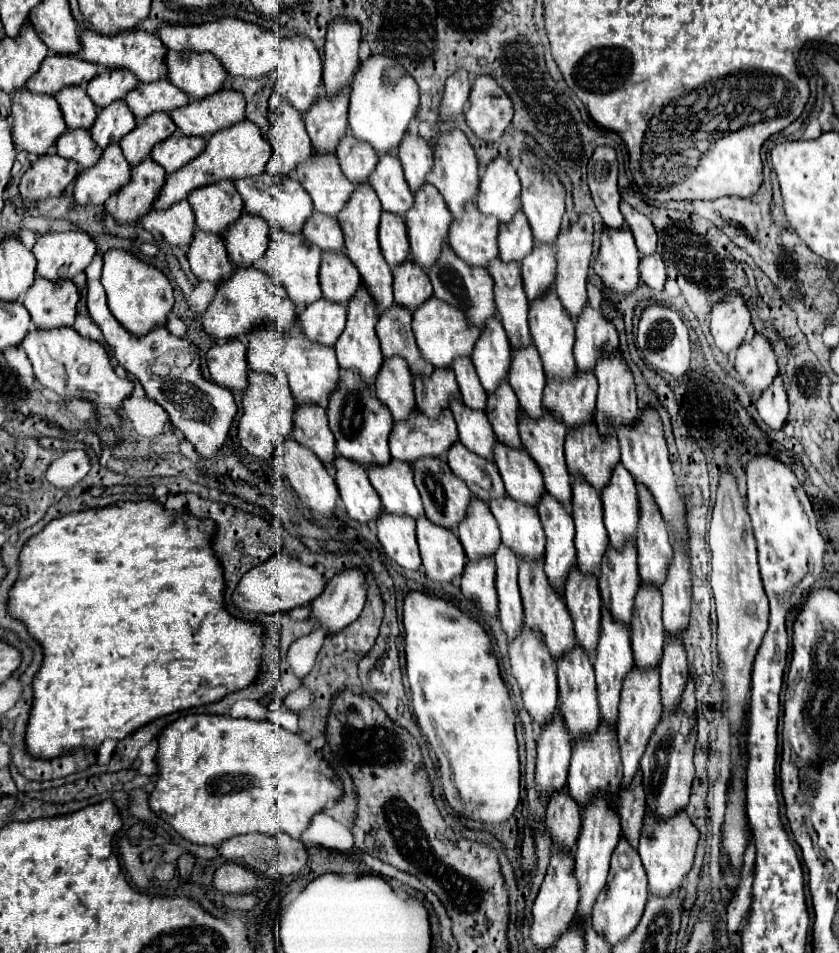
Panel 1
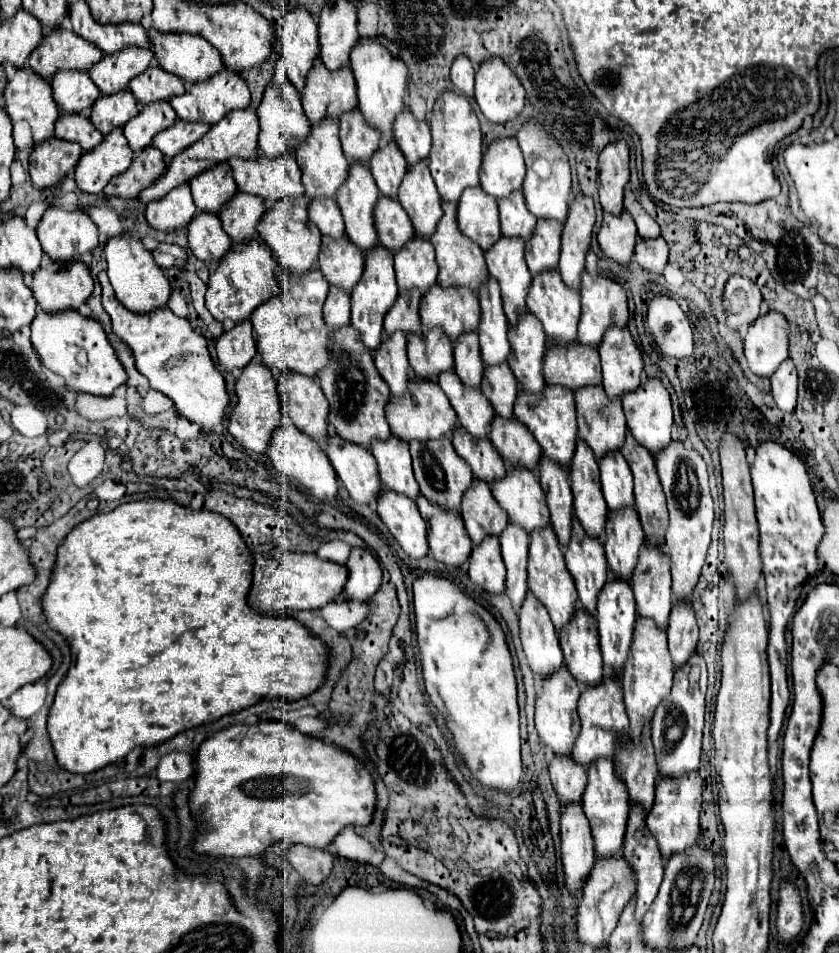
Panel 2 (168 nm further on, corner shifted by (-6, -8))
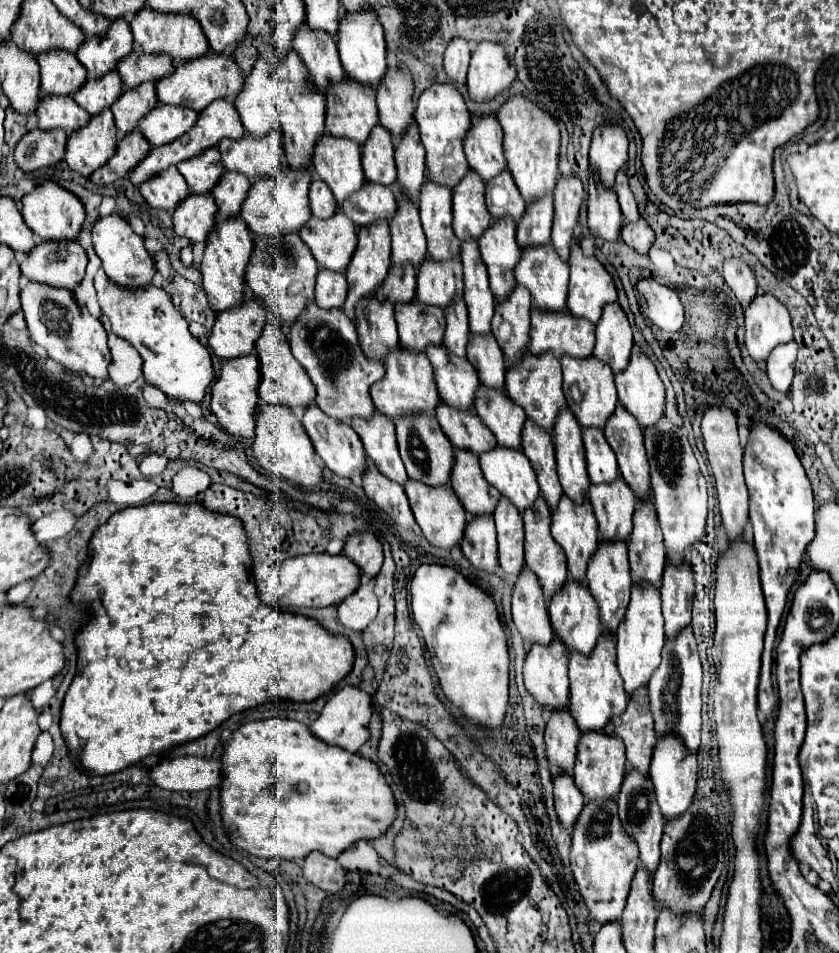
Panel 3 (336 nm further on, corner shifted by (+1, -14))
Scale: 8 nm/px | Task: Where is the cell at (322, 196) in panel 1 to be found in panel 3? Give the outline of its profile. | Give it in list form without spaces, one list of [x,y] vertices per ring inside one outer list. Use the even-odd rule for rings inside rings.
[[[291,50],[283,61],[279,61],[273,70],[279,78],[279,126],[285,132],[285,154],[287,162],[295,168],[299,166],[311,166],[311,152],[315,144],[325,134],[325,96],[315,94],[315,90],[307,90],[307,70],[303,70],[303,62],[299,62],[299,54]]]

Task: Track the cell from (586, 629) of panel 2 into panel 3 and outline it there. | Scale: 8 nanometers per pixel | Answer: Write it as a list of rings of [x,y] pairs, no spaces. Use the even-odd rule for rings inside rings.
[[[567,580],[563,584],[563,590],[559,590],[559,594],[555,594],[555,598],[551,598],[549,616],[551,616],[553,630],[565,642],[567,650],[579,650],[583,654],[589,654],[595,648],[597,638],[601,636],[599,634],[599,610],[595,610],[595,600],[591,598],[587,584],[579,586],[579,582]]]

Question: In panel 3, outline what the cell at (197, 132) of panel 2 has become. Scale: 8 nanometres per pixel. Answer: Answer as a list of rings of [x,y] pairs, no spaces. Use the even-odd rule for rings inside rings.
[[[157,102],[155,110],[141,118],[137,128],[153,146],[163,146],[185,134],[195,120],[195,110],[187,110],[187,106],[163,106],[163,102]]]

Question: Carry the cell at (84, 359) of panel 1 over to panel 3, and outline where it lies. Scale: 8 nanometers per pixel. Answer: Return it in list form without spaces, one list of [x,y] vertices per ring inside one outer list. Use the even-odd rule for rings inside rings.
[[[27,282],[27,286],[21,288],[19,294],[31,338],[47,350],[49,358],[63,364],[69,372],[85,370],[91,378],[107,378],[107,366],[111,362],[107,332],[99,318],[95,318],[85,306],[77,304],[71,290],[59,290],[57,286]]]

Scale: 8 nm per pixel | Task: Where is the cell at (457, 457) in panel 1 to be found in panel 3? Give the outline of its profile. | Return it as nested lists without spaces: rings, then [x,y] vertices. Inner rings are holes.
[[[439,402],[435,416],[455,448],[467,448],[479,456],[497,444],[491,430],[479,422],[475,410],[471,410],[471,414],[459,414],[459,410],[451,410],[451,406],[443,406],[443,402]]]

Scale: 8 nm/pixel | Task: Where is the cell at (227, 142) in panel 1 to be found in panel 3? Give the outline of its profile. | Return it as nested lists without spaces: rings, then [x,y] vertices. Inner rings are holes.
[[[219,98],[219,102],[211,102],[211,106],[207,106],[207,110],[203,110],[203,114],[199,114],[199,122],[195,122],[195,126],[183,134],[183,138],[177,138],[175,142],[167,144],[167,146],[157,146],[157,148],[151,148],[147,158],[143,158],[143,162],[139,162],[139,166],[135,166],[129,174],[129,180],[139,186],[141,182],[149,180],[151,176],[159,174],[161,170],[169,168],[169,166],[175,166],[179,164],[181,160],[187,160],[187,158],[193,158],[195,154],[203,152],[205,148],[209,146],[217,146],[221,138],[241,138],[245,134],[243,130],[243,124],[239,120],[239,114],[233,106],[233,102],[227,102],[223,98]]]

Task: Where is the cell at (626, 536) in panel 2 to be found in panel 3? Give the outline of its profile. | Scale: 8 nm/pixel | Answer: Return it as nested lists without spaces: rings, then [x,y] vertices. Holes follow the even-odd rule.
[[[617,478],[615,482],[609,482],[607,486],[589,486],[589,500],[593,504],[595,516],[597,516],[597,524],[599,524],[599,532],[603,534],[605,540],[625,540],[629,538],[631,530],[633,530],[633,512],[635,512],[635,494],[631,494],[631,490],[627,490],[627,482],[623,482],[623,478]]]

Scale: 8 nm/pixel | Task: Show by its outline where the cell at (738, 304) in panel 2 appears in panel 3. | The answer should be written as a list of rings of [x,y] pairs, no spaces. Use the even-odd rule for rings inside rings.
[[[727,258],[723,266],[725,266],[725,282],[735,292],[741,306],[747,308],[757,294],[755,272],[745,262],[739,262],[739,258]]]

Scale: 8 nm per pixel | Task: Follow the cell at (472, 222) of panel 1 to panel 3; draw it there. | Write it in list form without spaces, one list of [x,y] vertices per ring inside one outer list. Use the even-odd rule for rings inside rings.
[[[471,168],[467,170],[467,178],[459,182],[459,186],[453,190],[453,230],[457,230],[459,240],[467,238],[479,238],[483,230],[487,230],[491,224],[491,214],[485,206],[485,182],[475,174]]]

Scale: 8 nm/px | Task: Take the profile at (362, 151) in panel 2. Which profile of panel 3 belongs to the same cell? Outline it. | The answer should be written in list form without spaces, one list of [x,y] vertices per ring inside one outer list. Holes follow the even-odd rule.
[[[347,76],[339,86],[331,86],[325,112],[325,128],[329,134],[363,144],[377,122],[375,90],[367,90],[367,86],[359,86],[359,82],[351,82]]]

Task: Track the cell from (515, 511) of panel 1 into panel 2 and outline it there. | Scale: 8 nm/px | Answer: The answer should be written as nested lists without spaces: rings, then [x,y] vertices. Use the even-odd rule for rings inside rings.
[[[514,468],[502,480],[496,480],[490,488],[498,504],[508,512],[510,522],[518,524],[524,532],[532,534],[534,530],[550,526],[544,492],[534,472]]]

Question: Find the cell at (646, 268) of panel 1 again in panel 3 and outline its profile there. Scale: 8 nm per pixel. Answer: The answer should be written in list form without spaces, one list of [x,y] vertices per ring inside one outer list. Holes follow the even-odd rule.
[[[641,216],[639,222],[631,222],[631,224],[623,224],[623,230],[621,230],[621,238],[633,248],[637,250],[639,254],[647,254],[653,240],[655,240],[655,234],[653,230],[649,228],[647,220]]]

